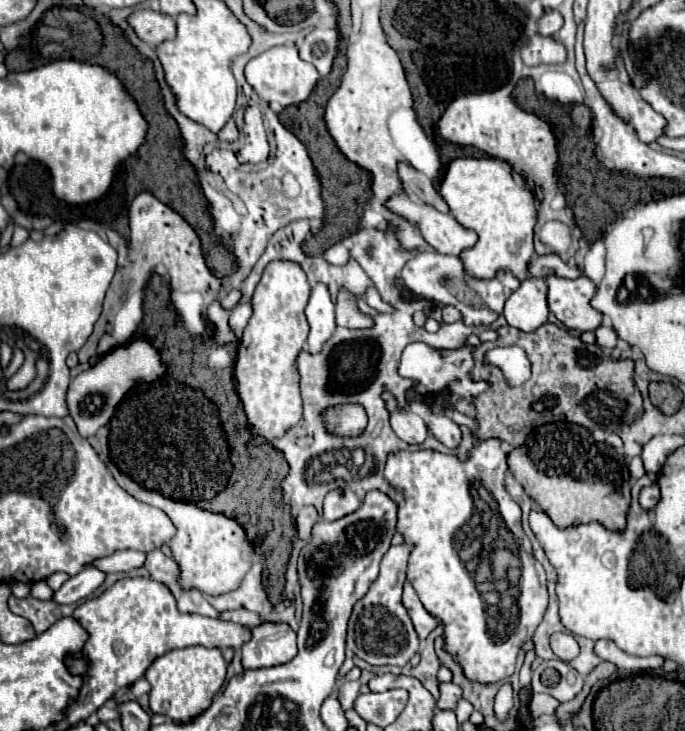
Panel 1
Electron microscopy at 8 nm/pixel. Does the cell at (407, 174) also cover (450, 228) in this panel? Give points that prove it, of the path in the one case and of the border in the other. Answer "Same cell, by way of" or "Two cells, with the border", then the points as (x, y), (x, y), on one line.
Two cells, with the border (405, 194), (411, 196), (411, 198), (419, 202), (419, 204), (431, 205), (432, 207), (434, 207), (434, 209), (437, 209), (442, 213), (451, 214)

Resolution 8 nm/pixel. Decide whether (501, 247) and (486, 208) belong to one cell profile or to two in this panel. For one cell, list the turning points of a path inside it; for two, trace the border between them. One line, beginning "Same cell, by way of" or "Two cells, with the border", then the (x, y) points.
Same cell, by way of (488, 230)

